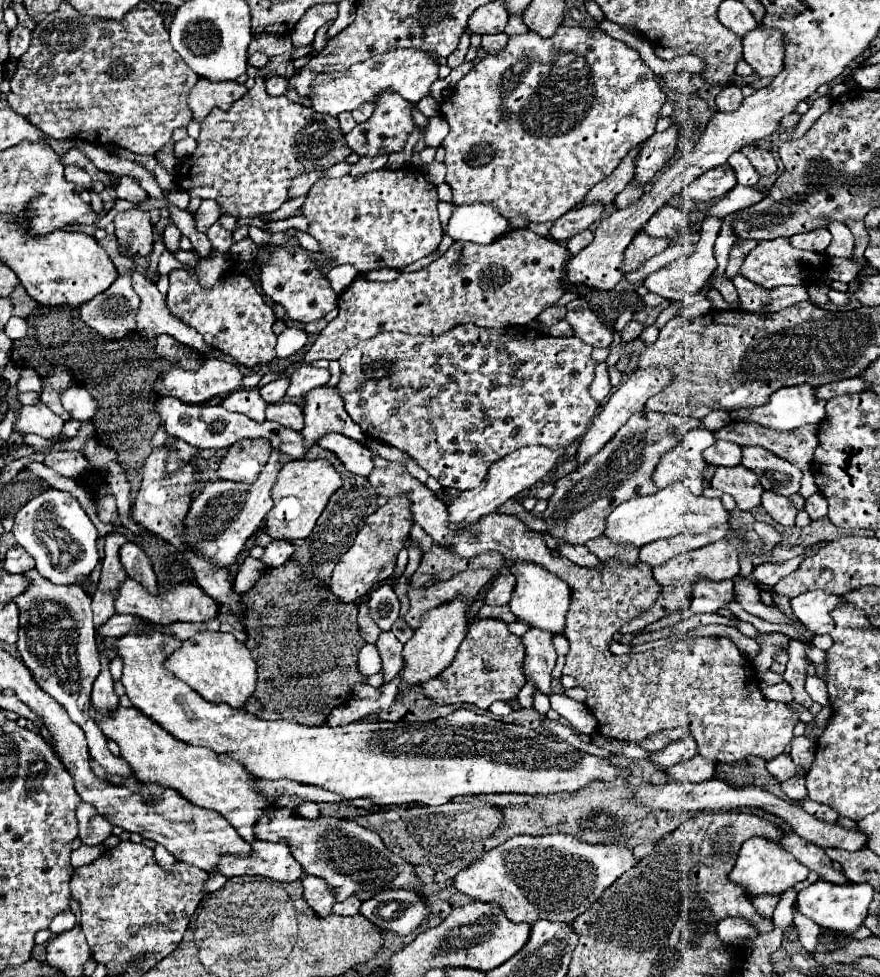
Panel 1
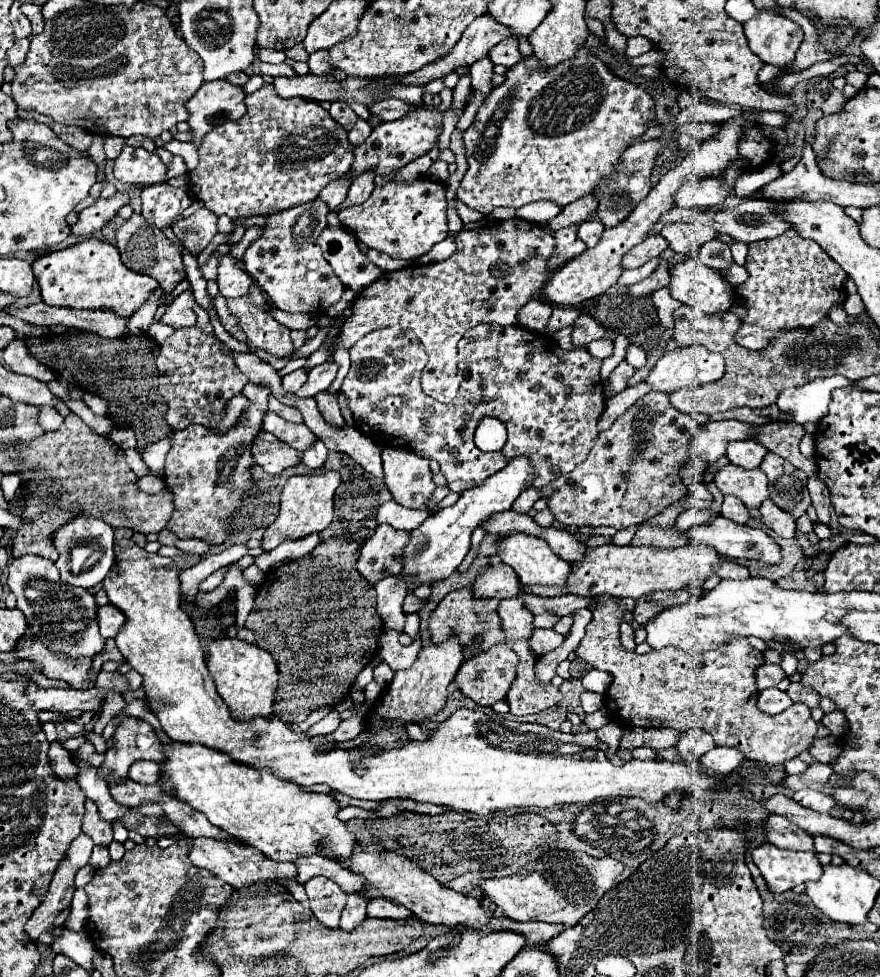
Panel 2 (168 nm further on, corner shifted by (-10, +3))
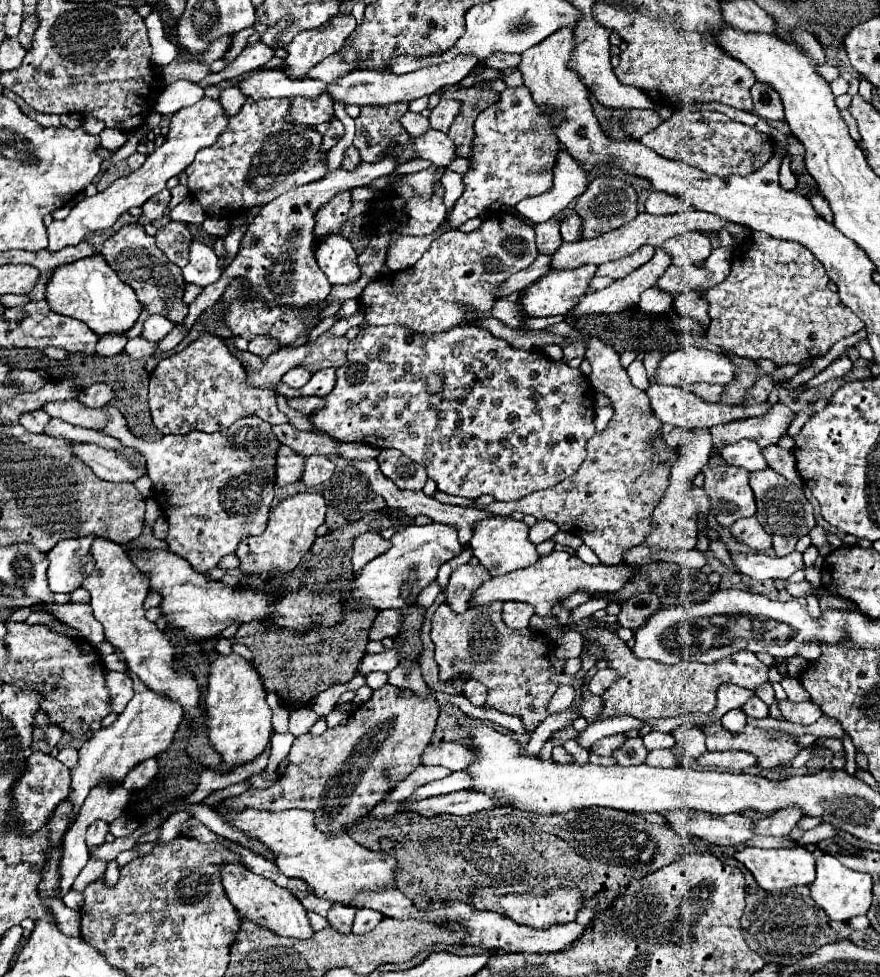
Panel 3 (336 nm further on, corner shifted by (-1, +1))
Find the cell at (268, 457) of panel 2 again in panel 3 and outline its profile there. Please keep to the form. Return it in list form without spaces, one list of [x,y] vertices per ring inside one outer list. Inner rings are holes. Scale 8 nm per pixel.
[[[281,446],[279,454],[277,454],[277,482],[279,482],[279,486],[287,486],[287,484],[301,480],[303,466],[305,466],[303,456],[293,452],[289,446]]]

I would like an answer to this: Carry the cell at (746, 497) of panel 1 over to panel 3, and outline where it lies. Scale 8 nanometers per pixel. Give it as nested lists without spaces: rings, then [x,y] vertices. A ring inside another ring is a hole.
[[[721,464],[705,468],[705,492],[711,500],[715,520],[729,528],[739,518],[755,514],[755,498],[749,486],[749,472],[737,466]]]

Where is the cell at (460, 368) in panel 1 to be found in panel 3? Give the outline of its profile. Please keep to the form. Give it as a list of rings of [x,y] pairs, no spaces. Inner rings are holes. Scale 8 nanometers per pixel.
[[[395,324],[365,326],[357,334],[357,338],[351,340],[351,346],[347,350],[347,364],[337,368],[335,390],[325,398],[323,408],[319,408],[317,412],[313,412],[309,416],[315,430],[323,430],[343,442],[363,442],[363,444],[369,444],[375,448],[401,450],[407,458],[425,466],[429,478],[433,478],[437,482],[437,488],[445,494],[465,496],[465,498],[479,498],[483,494],[491,494],[497,500],[505,500],[505,502],[519,500],[519,498],[533,494],[537,490],[551,488],[551,486],[559,484],[561,480],[565,480],[567,476],[575,474],[587,456],[585,444],[595,434],[593,418],[595,418],[595,390],[589,384],[587,376],[581,374],[579,368],[571,368],[563,360],[555,362],[551,358],[545,358],[545,354],[539,350],[531,350],[531,352],[515,350],[515,348],[507,346],[507,342],[503,342],[501,338],[495,338],[495,336],[487,334],[487,330],[481,330],[479,326],[473,326],[473,324],[459,324],[443,334],[429,334],[429,336],[415,334],[415,330],[405,328],[405,326],[395,326]],[[431,374],[439,374],[443,378],[443,390],[437,394],[431,394],[427,390],[427,378]]]

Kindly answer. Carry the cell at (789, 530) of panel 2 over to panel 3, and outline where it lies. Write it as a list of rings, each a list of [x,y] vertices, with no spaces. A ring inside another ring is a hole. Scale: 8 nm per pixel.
[[[755,516],[741,518],[739,522],[735,522],[731,526],[731,536],[737,542],[751,546],[755,550],[769,550],[771,548],[771,536],[763,530],[763,526],[759,526]]]

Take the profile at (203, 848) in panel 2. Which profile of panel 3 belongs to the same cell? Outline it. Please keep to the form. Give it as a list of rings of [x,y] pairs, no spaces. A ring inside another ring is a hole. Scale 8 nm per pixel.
[[[223,866],[223,886],[231,904],[245,920],[251,920],[257,926],[263,926],[279,936],[289,938],[311,938],[315,934],[315,930],[309,924],[305,908],[289,890],[283,890],[281,886],[275,886],[275,882],[249,872],[245,866]]]

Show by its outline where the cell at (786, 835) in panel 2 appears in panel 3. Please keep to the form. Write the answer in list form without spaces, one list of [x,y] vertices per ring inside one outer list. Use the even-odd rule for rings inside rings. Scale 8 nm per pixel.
[[[675,810],[661,812],[661,816],[679,836],[701,838],[713,846],[743,846],[745,840],[753,836],[753,820],[743,814],[719,816],[701,810]]]

